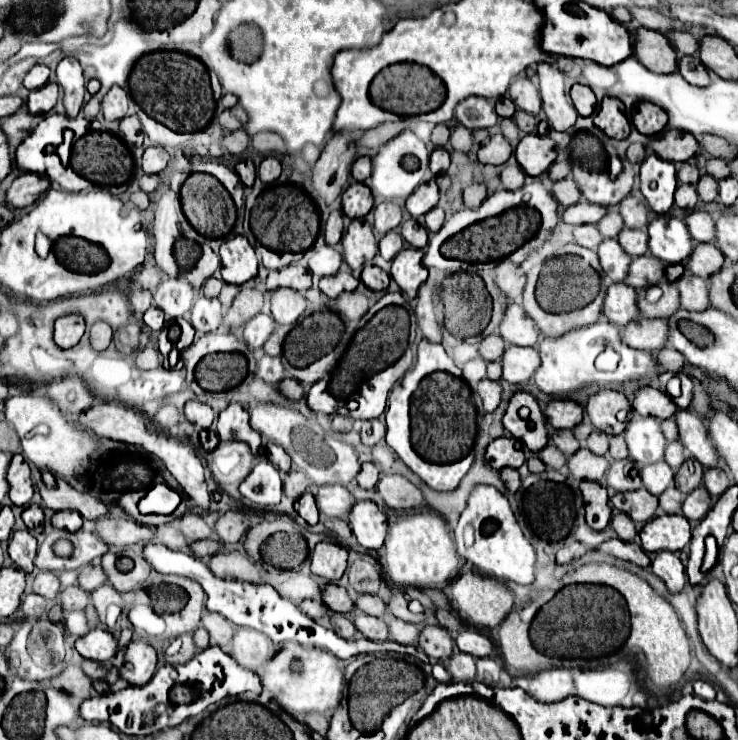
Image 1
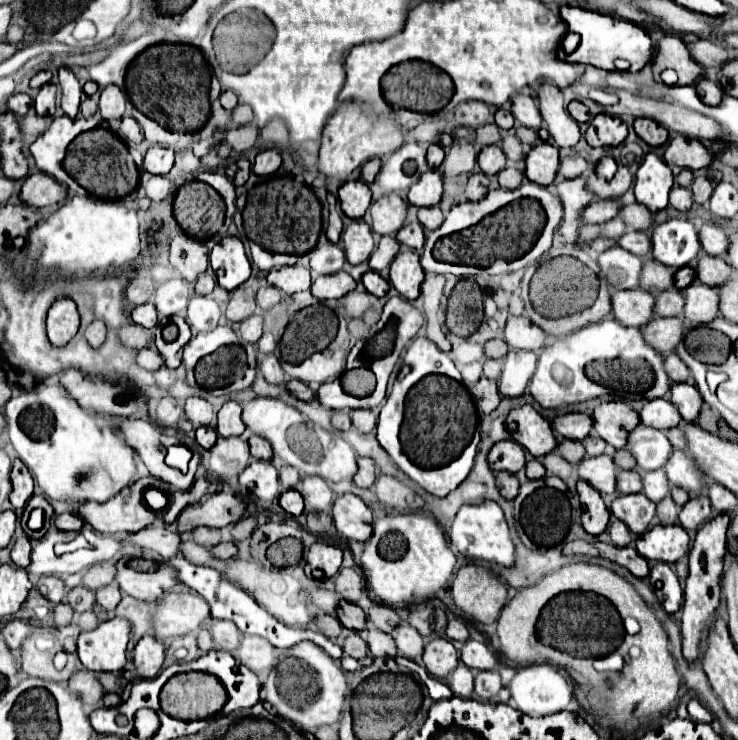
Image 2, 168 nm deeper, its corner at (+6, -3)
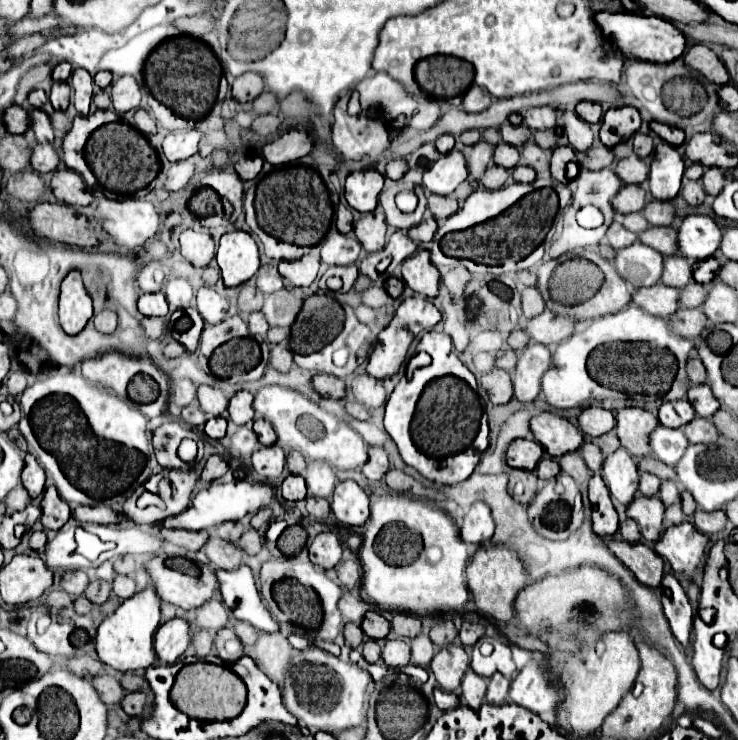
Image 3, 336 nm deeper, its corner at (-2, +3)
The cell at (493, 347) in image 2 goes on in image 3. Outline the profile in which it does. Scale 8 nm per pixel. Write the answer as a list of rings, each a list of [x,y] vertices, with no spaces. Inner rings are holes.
[[[513,330],[507,338],[507,344],[513,350],[523,350],[529,344],[529,334],[525,334],[525,330]]]

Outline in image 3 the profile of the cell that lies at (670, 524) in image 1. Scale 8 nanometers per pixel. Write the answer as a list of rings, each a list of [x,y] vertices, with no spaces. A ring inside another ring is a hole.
[[[683,522],[667,528],[655,550],[671,564],[675,574],[682,573],[687,581],[692,581],[697,568],[701,568],[707,560],[705,552],[709,542],[707,534],[701,534],[691,522]]]

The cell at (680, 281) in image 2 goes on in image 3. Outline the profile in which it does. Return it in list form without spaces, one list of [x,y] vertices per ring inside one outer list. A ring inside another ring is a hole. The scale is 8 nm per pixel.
[[[717,258],[699,260],[699,262],[695,264],[695,272],[693,272],[693,276],[695,276],[695,280],[697,280],[697,282],[707,284],[707,282],[711,282],[711,280],[717,276],[719,266],[721,266],[721,264],[719,264],[719,260],[717,260]]]

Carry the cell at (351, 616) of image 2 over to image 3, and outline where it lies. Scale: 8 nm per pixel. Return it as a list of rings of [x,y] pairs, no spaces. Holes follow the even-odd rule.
[[[367,612],[361,628],[363,628],[363,632],[365,632],[371,640],[381,640],[381,638],[387,638],[387,636],[389,636],[391,624],[389,624],[389,620],[385,620],[379,612]]]

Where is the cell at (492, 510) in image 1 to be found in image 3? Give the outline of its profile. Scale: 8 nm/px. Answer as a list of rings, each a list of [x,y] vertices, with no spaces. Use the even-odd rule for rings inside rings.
[[[475,502],[467,516],[463,518],[461,526],[461,538],[471,544],[487,544],[493,536],[495,524],[491,518],[491,510],[483,502]]]

